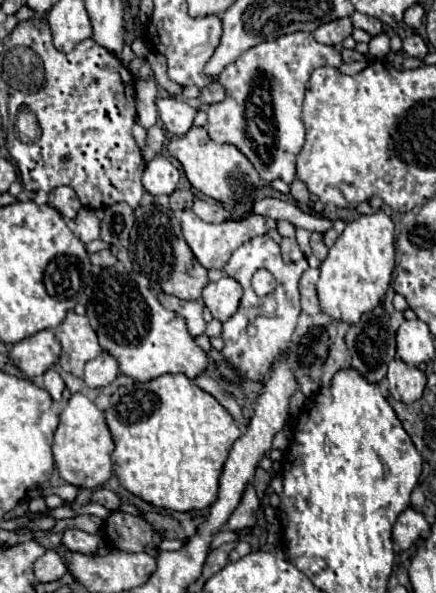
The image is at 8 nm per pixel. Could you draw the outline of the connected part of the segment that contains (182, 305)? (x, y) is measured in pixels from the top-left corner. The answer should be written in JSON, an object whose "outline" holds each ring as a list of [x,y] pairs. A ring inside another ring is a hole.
{"outline":[[[157,291],[157,299],[161,301],[163,307],[167,307],[169,311],[179,313],[187,321],[189,333],[193,337],[199,337],[199,335],[205,333],[207,323],[203,321],[203,305],[199,301],[183,301],[183,299],[177,299],[177,297],[167,295],[163,291]]]}

